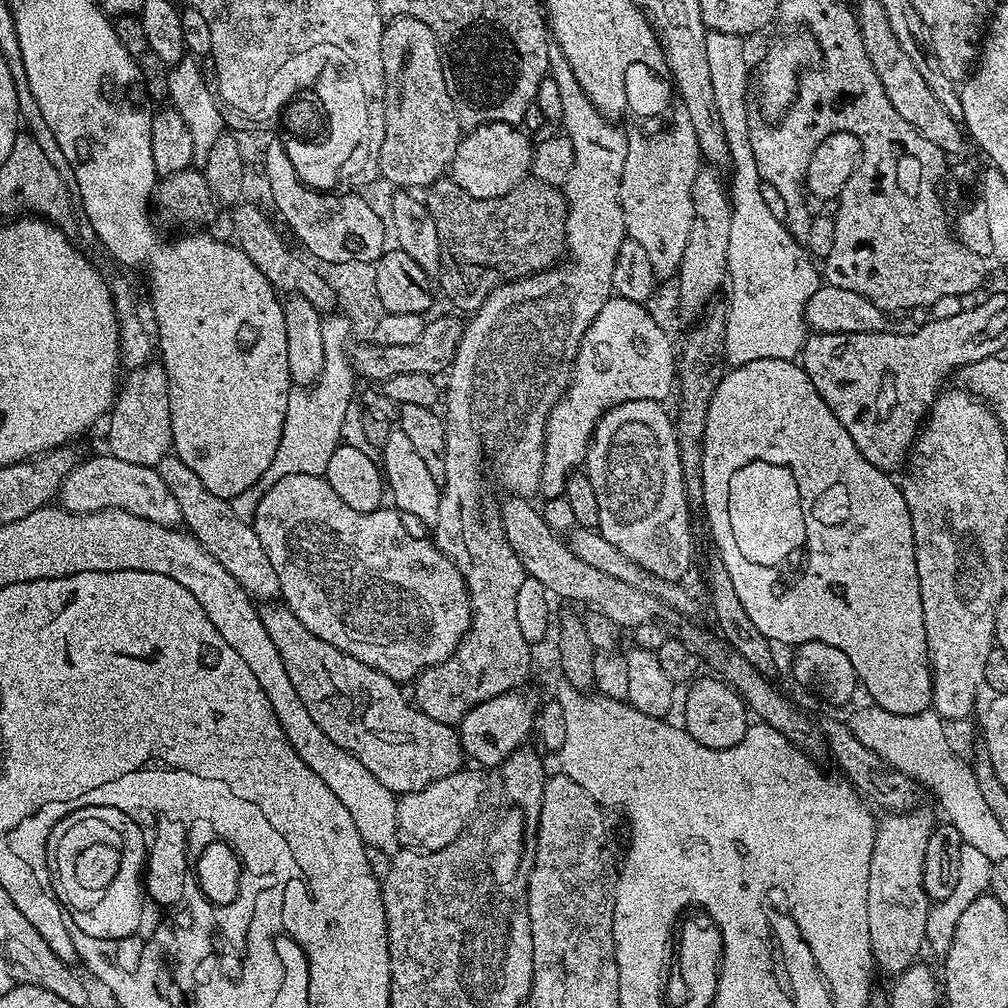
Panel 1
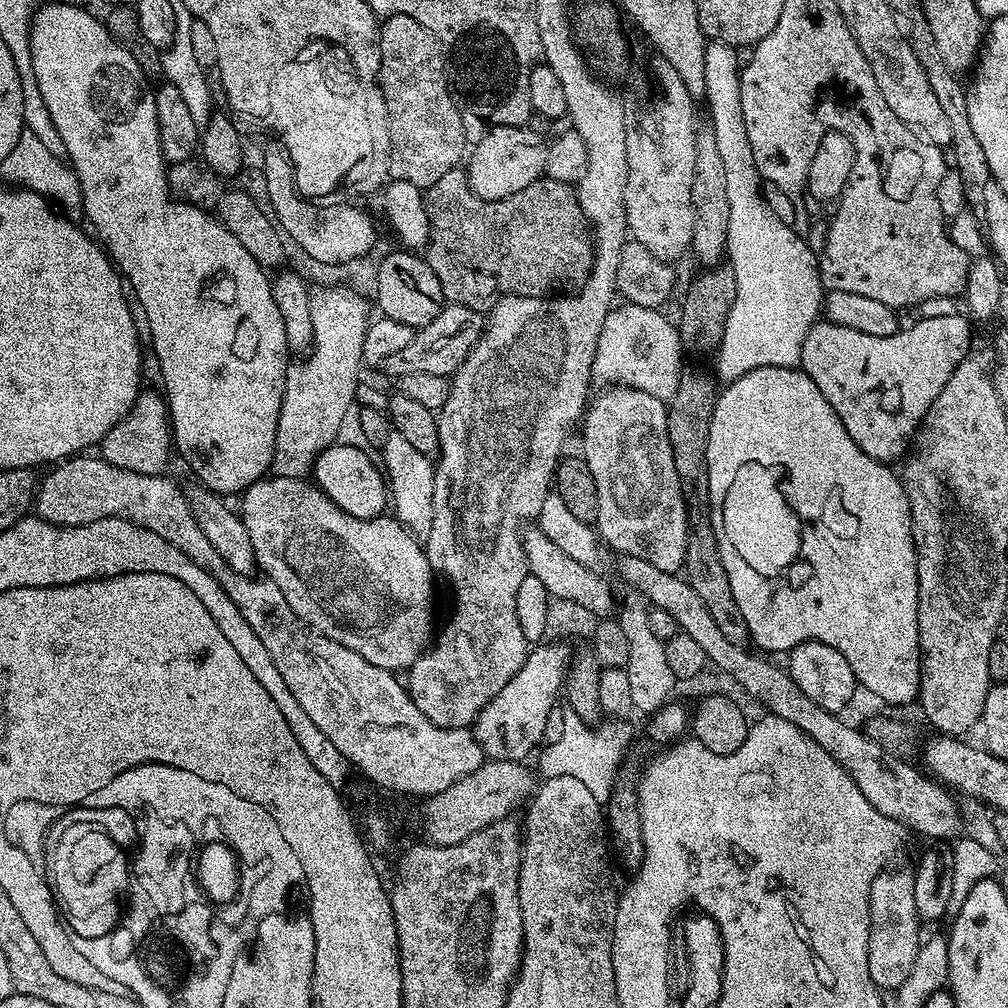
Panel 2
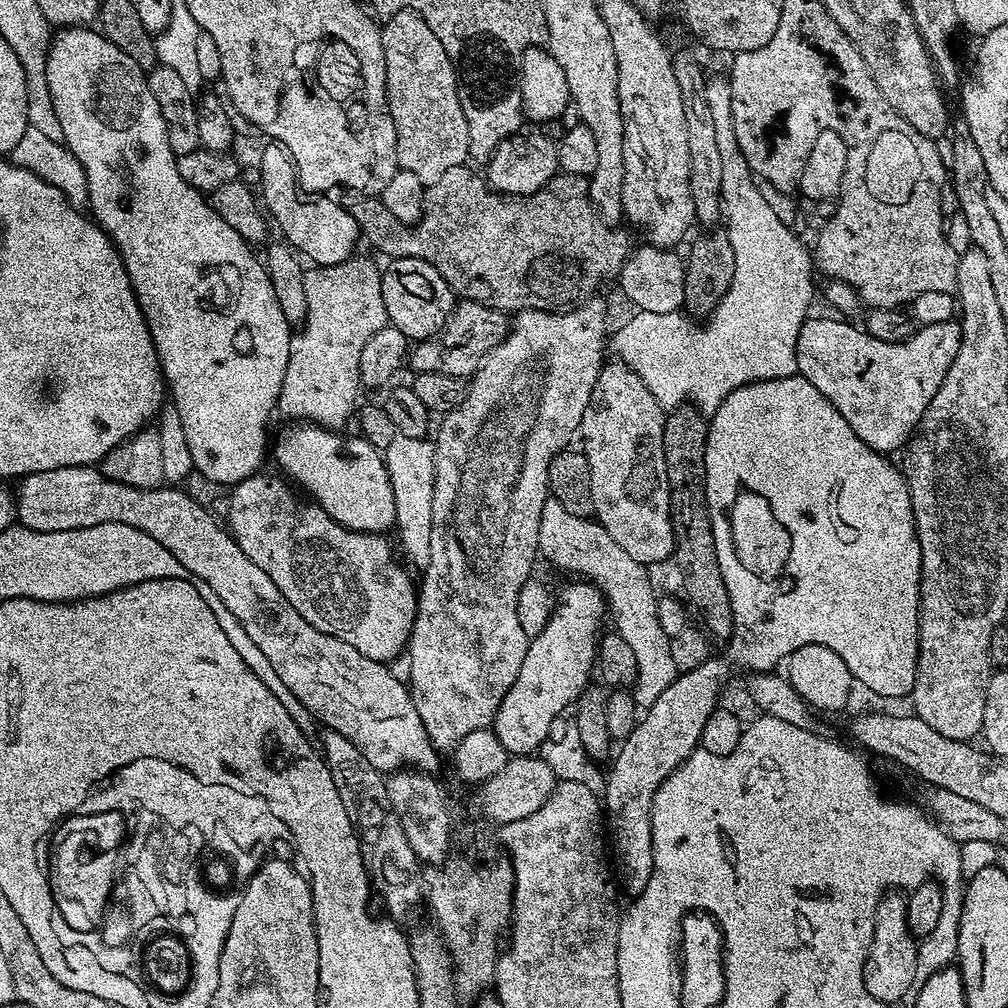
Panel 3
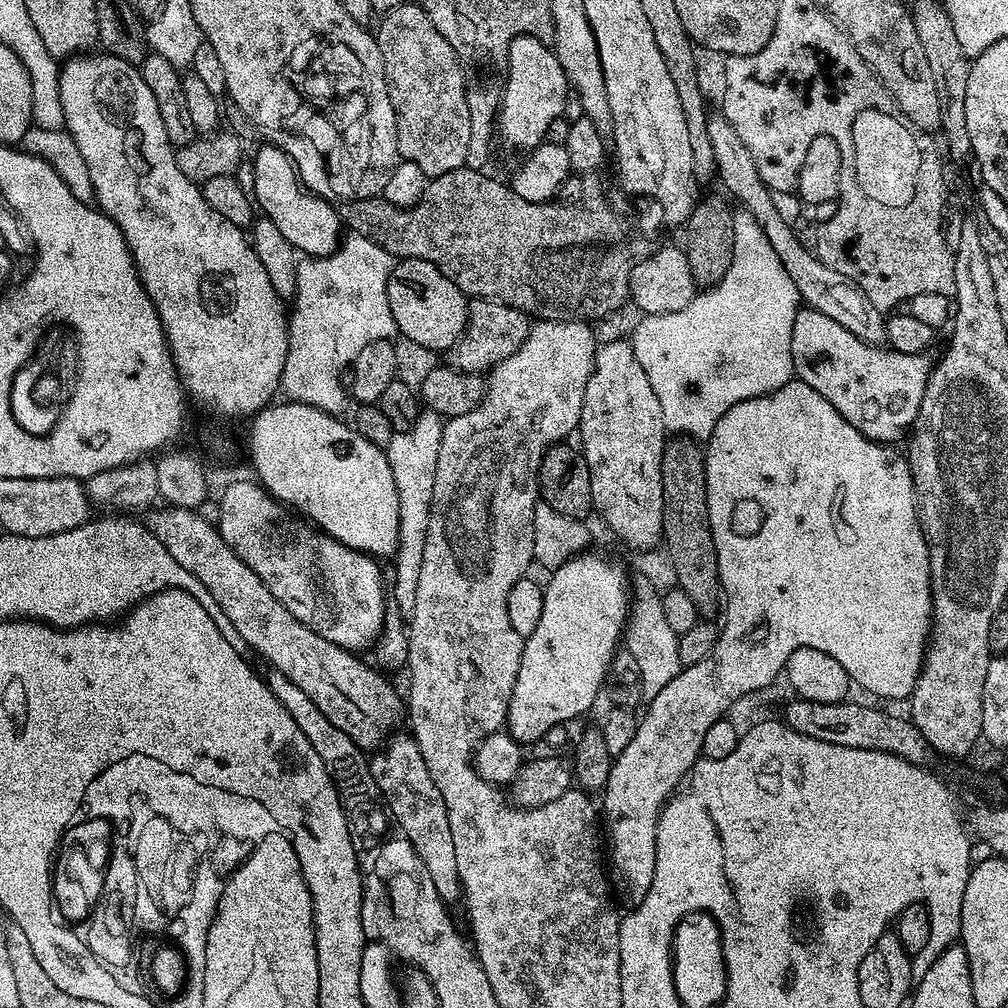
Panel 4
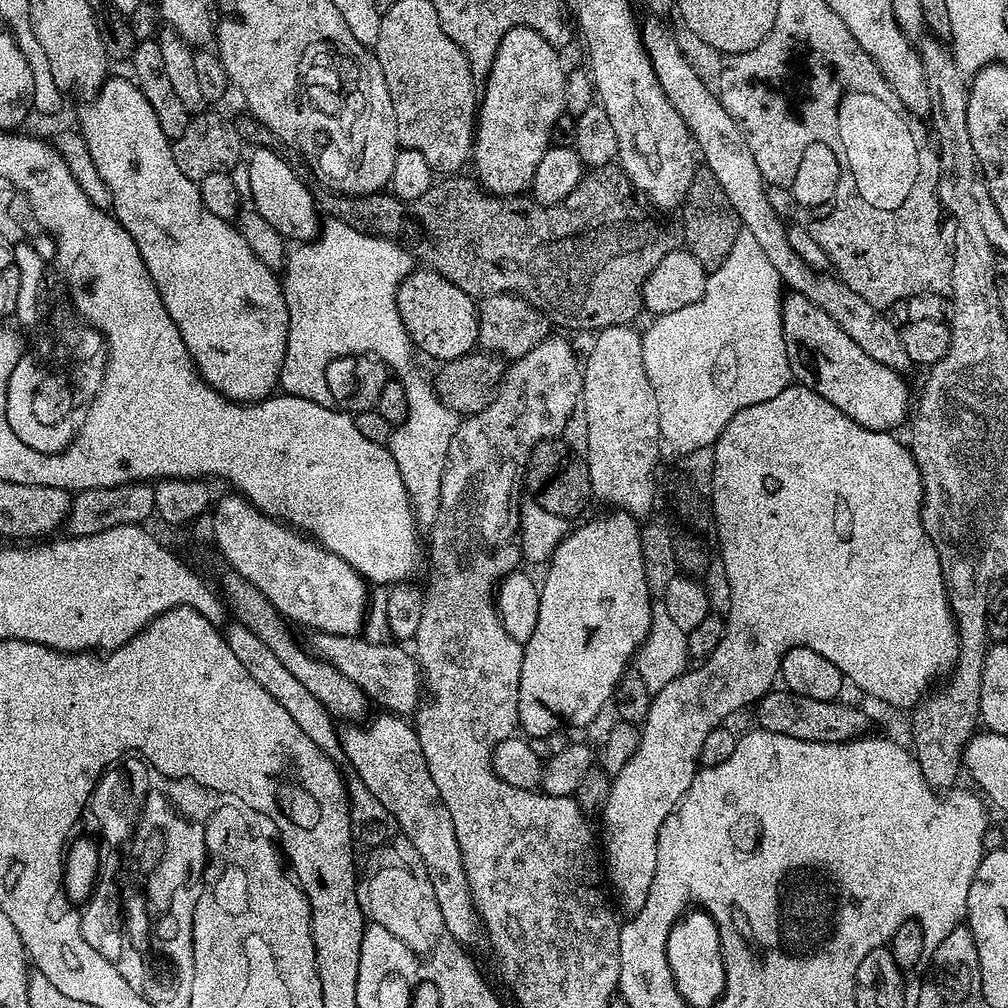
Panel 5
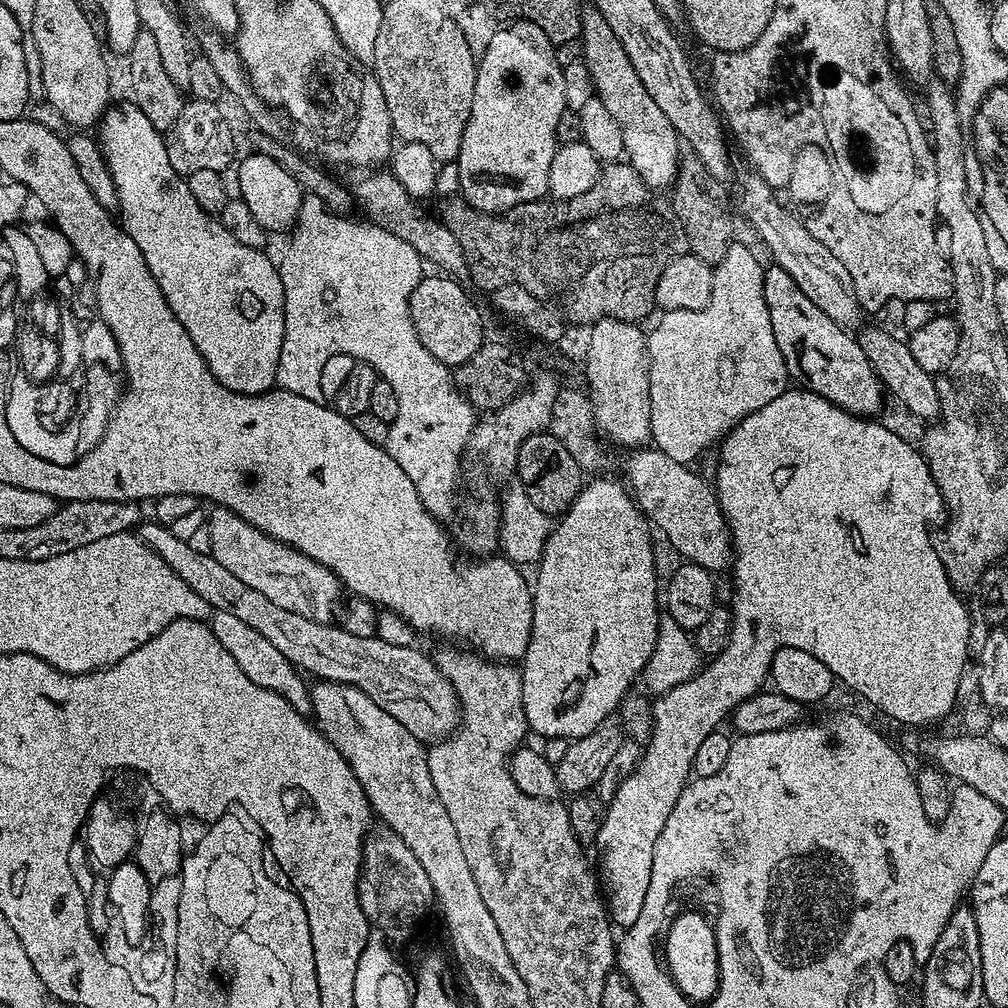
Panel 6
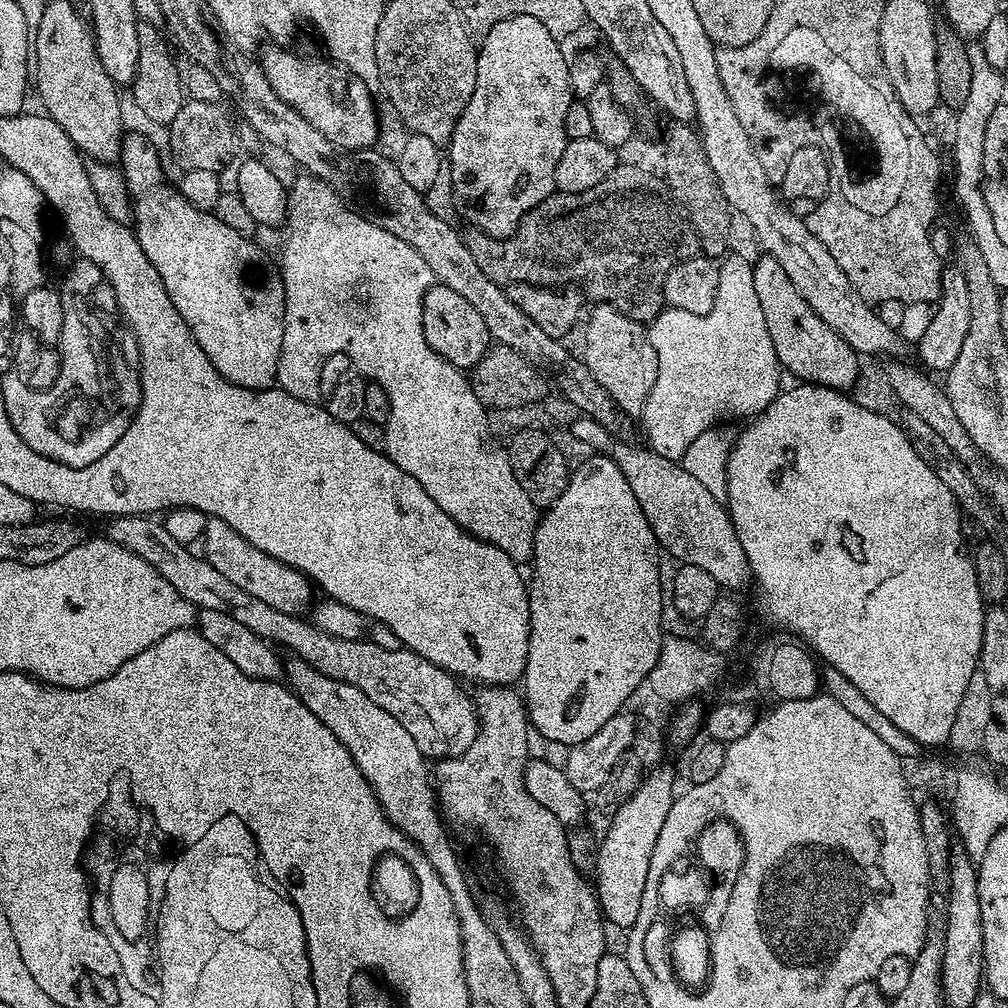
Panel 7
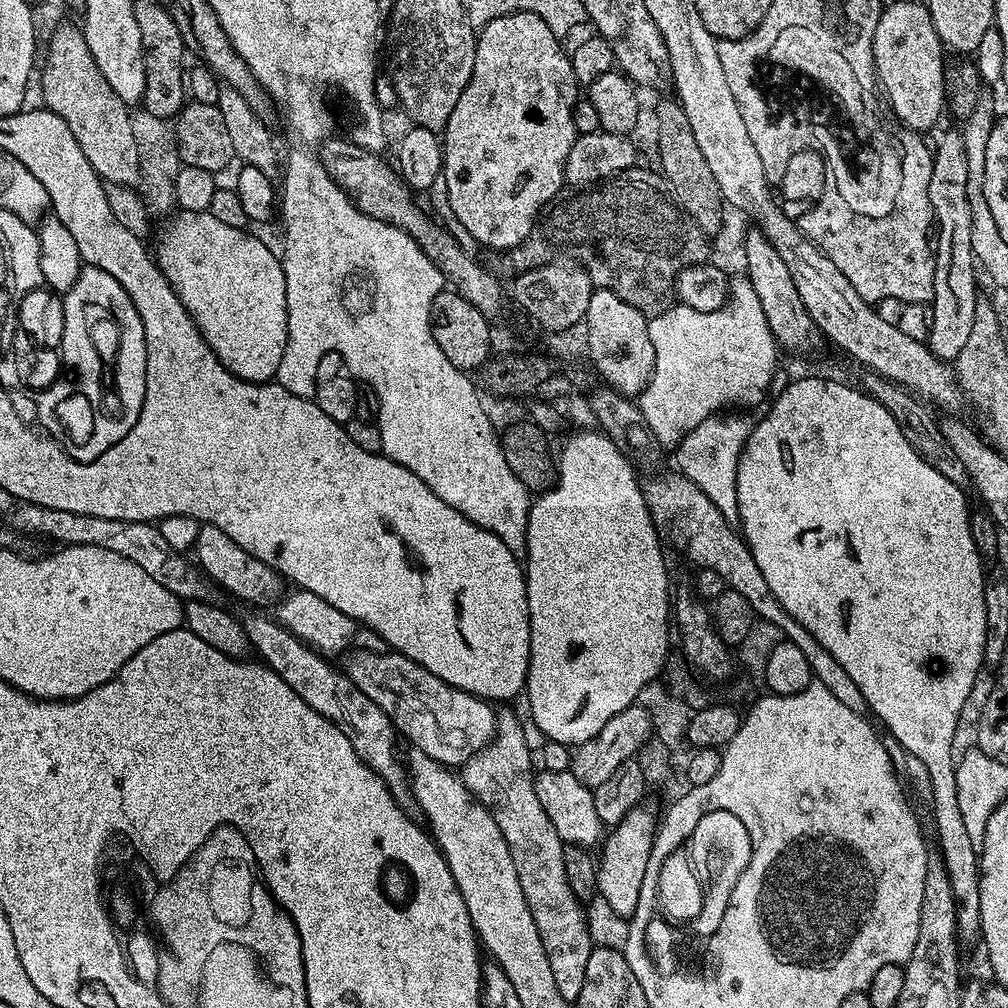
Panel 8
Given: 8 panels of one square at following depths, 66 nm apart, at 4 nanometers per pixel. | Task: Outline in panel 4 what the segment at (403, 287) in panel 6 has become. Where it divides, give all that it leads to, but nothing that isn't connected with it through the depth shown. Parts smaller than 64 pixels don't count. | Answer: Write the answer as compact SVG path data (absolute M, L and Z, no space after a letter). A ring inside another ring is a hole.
M348 234L341 239L335 252L328 256L309 256L297 266L297 290L290 301L288 318L288 349L282 381L282 392L297 404L309 404L323 412L329 411L328 395L332 384L340 380L340 371L347 369L362 346L370 342L392 340L397 335L394 314L390 314L388 279L394 267L394 258L370 238ZM429 410L421 411L409 432L393 435L388 445L388 461L394 470L394 486L398 486L398 534L400 545L394 557L394 572L420 573L420 558L424 549L424 535L428 529L428 515L432 513L434 470L438 466L438 446L442 418Z

